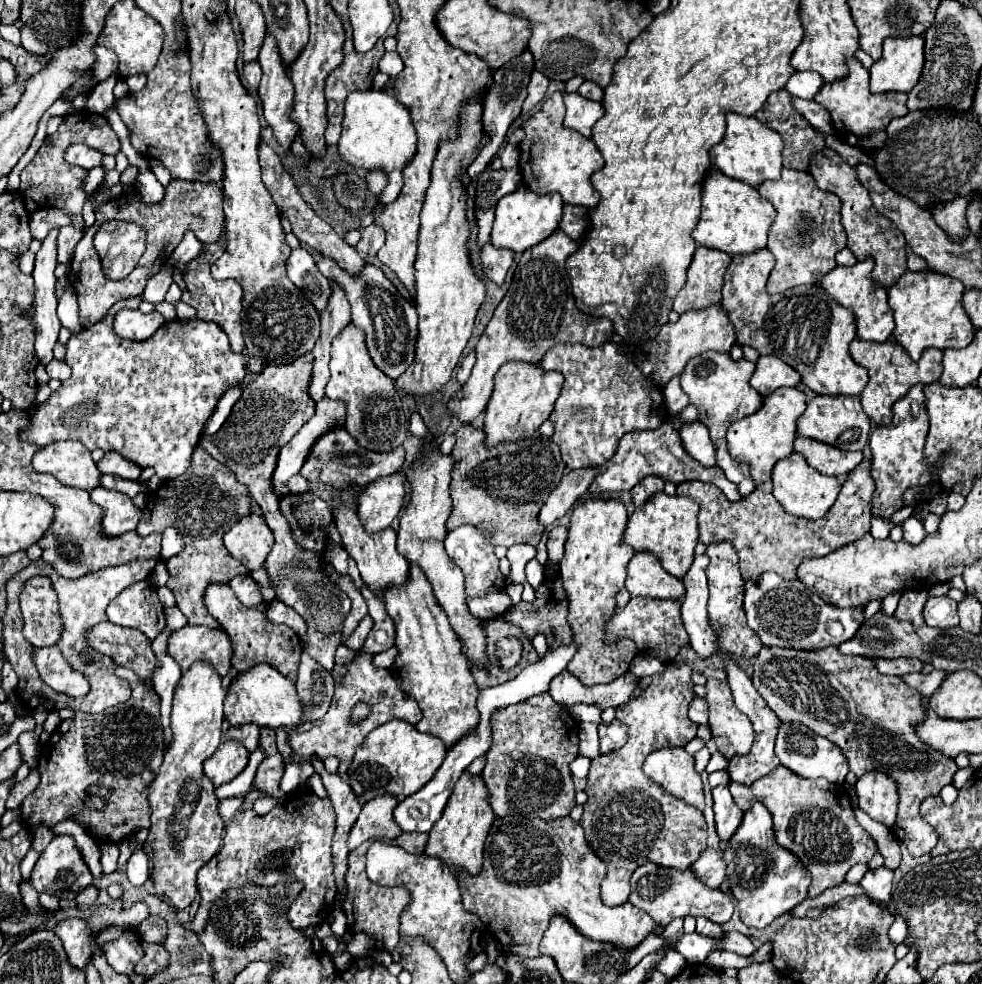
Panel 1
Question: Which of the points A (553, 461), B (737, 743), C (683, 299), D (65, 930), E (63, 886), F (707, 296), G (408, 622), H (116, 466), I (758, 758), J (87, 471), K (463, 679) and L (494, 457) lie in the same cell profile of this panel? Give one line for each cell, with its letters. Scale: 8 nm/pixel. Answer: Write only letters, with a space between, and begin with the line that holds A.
A L
B
C F
D
E
G K
H
I
J

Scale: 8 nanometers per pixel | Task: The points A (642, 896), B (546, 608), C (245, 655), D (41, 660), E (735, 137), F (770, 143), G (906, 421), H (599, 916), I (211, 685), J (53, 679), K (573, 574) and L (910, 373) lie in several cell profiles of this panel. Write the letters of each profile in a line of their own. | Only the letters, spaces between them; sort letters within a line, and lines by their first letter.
A
B
C
D J
E F
G
H
I
K
L

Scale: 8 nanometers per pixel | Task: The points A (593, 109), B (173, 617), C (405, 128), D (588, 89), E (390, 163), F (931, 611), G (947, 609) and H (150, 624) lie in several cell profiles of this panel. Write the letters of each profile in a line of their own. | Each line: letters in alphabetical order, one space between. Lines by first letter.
A
B
C E
D
F G
H

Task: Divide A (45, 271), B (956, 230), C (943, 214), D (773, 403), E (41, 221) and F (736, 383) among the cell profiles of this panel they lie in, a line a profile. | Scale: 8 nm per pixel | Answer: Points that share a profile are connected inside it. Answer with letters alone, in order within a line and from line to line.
A
B C
D
E
F

